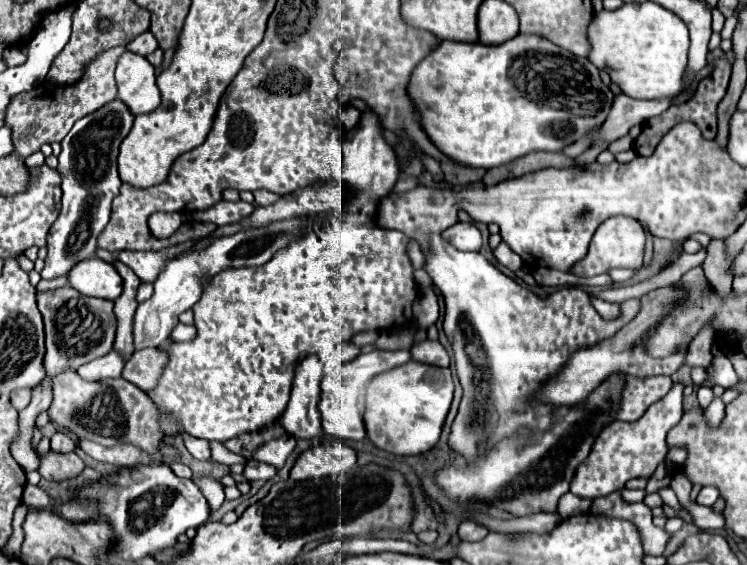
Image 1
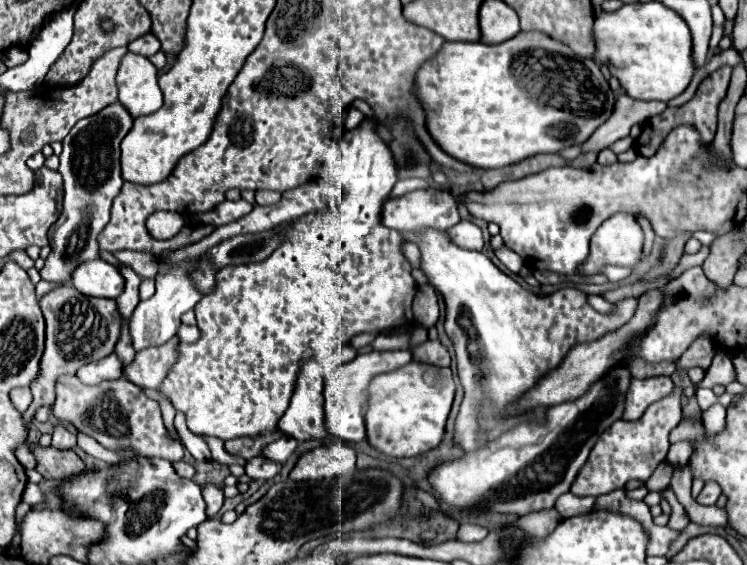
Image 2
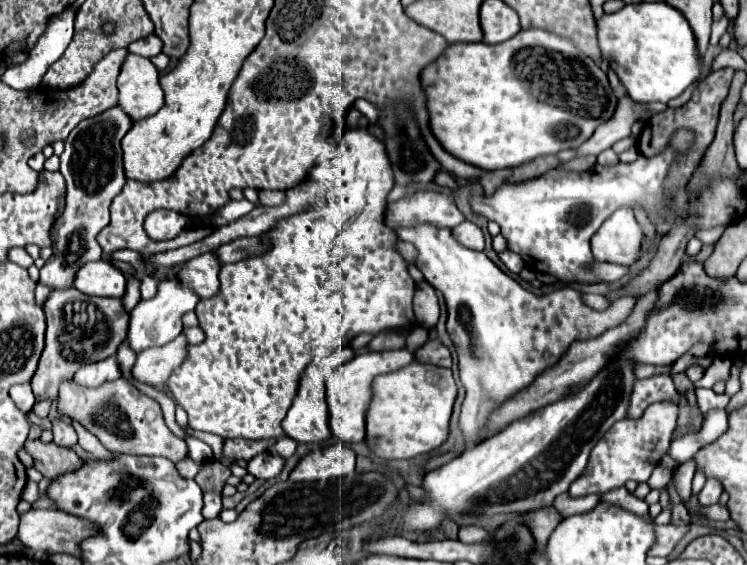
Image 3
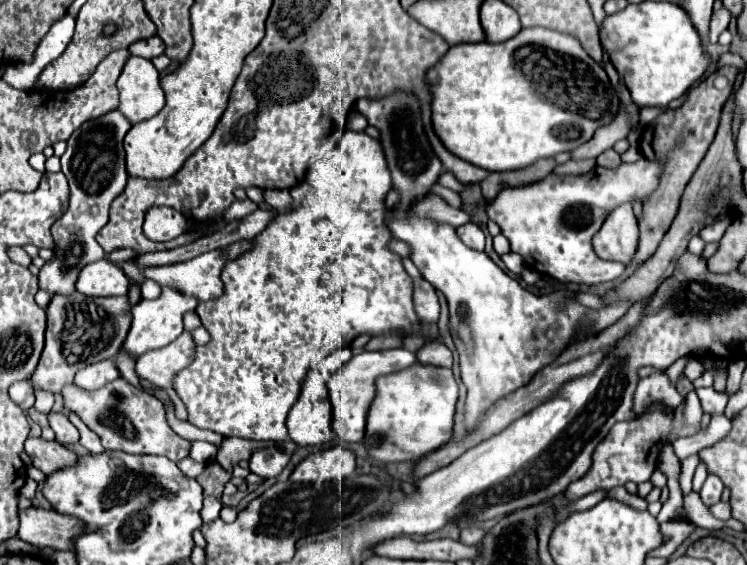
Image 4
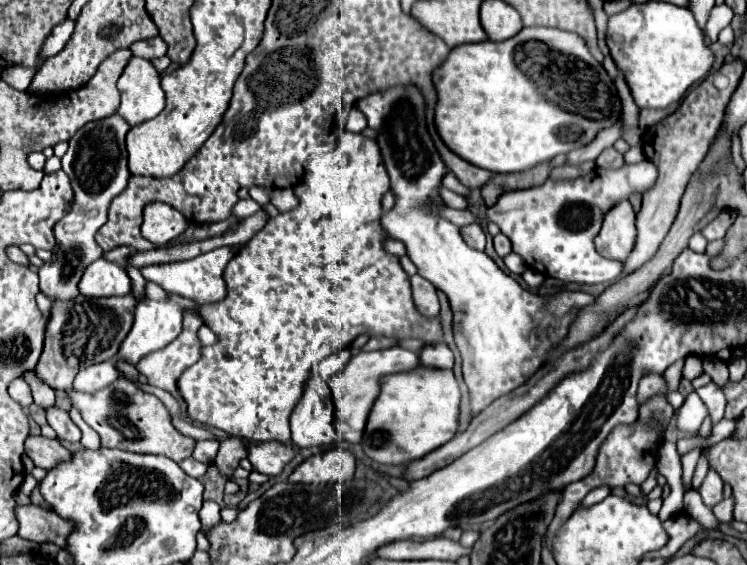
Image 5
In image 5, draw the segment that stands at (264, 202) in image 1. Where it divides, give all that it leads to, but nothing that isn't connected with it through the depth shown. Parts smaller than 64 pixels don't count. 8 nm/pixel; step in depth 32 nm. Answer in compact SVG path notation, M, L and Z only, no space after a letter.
M284 188L284 190L274 190L272 192L272 204L280 212L288 212L288 210L296 208L300 204L300 200L298 200L298 196L294 196L292 188Z

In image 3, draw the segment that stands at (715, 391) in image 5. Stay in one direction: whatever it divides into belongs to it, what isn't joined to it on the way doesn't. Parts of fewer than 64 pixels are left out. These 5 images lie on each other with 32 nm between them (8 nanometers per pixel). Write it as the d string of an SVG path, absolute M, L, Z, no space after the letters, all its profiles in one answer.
M707 388L695 389L697 402L700 410L706 414L710 410L725 409L726 404L730 401L730 396L724 394L716 394L714 390Z

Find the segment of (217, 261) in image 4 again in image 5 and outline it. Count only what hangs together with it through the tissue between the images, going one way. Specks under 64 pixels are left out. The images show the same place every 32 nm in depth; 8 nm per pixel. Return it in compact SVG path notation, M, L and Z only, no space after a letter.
M222 246L216 248L208 254L200 254L192 260L184 260L184 262L172 262L172 264L154 264L154 266L144 266L140 272L148 282L154 282L158 286L162 286L166 292L176 294L180 298L190 298L194 300L198 306L202 304L214 304L224 300L226 294L226 284L224 284L224 268L226 264L236 256L234 246Z

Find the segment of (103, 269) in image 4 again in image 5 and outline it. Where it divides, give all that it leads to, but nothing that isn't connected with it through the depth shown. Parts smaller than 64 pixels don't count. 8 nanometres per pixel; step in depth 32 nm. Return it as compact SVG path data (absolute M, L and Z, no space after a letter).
M100 258L86 268L78 288L88 298L124 296L130 292L132 280L124 266Z

